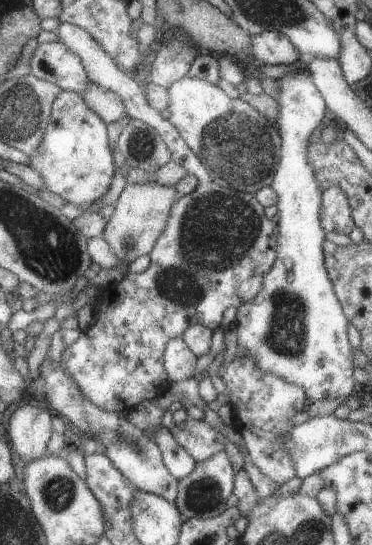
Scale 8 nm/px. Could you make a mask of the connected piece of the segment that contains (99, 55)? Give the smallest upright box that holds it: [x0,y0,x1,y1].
[57,22,278,415]

